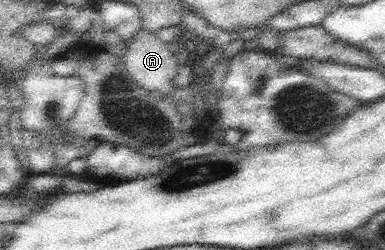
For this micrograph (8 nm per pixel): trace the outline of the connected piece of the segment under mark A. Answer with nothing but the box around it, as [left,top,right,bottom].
[122,29,180,96]

